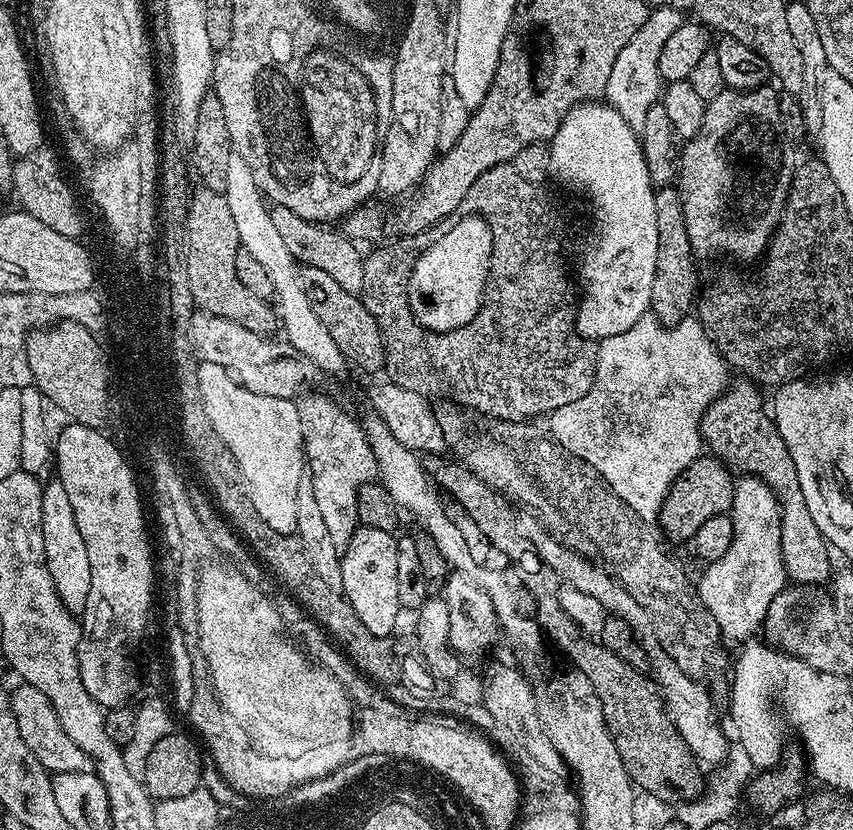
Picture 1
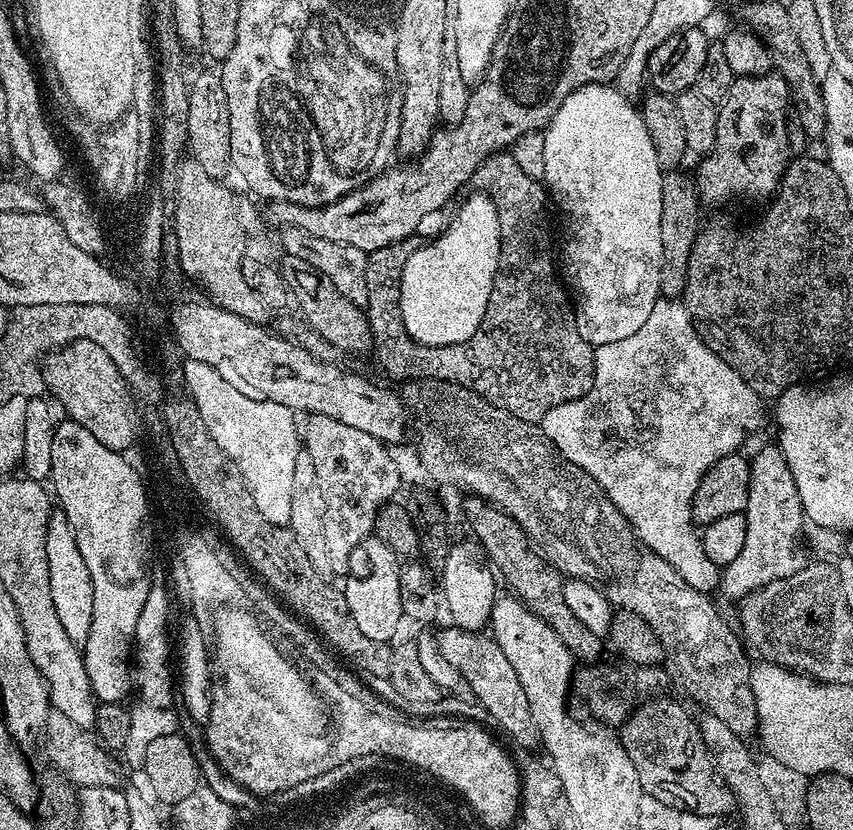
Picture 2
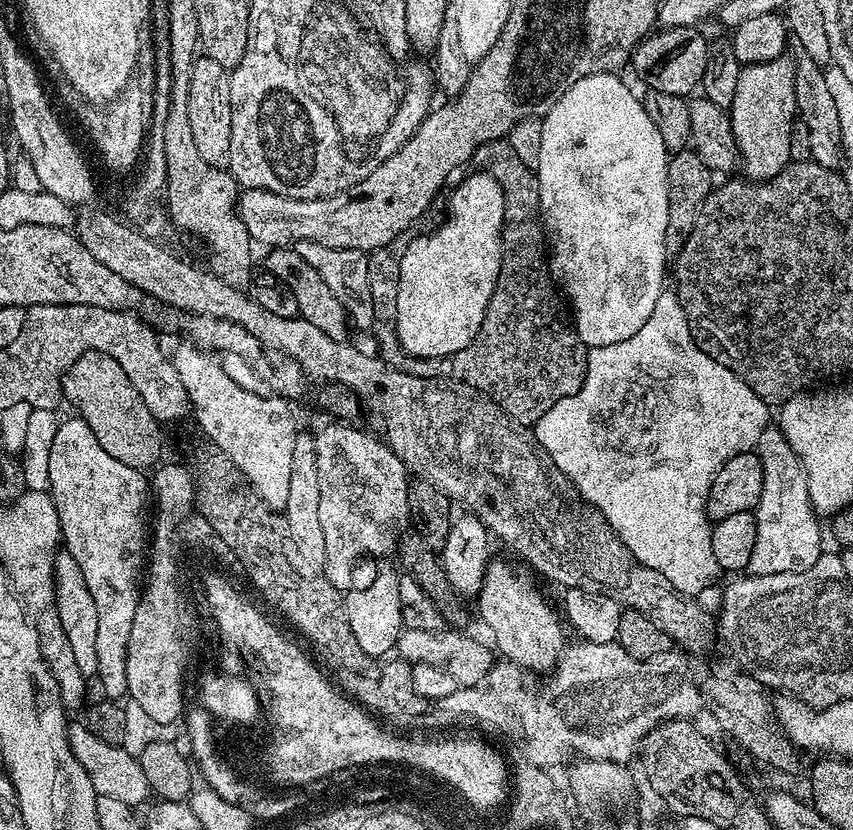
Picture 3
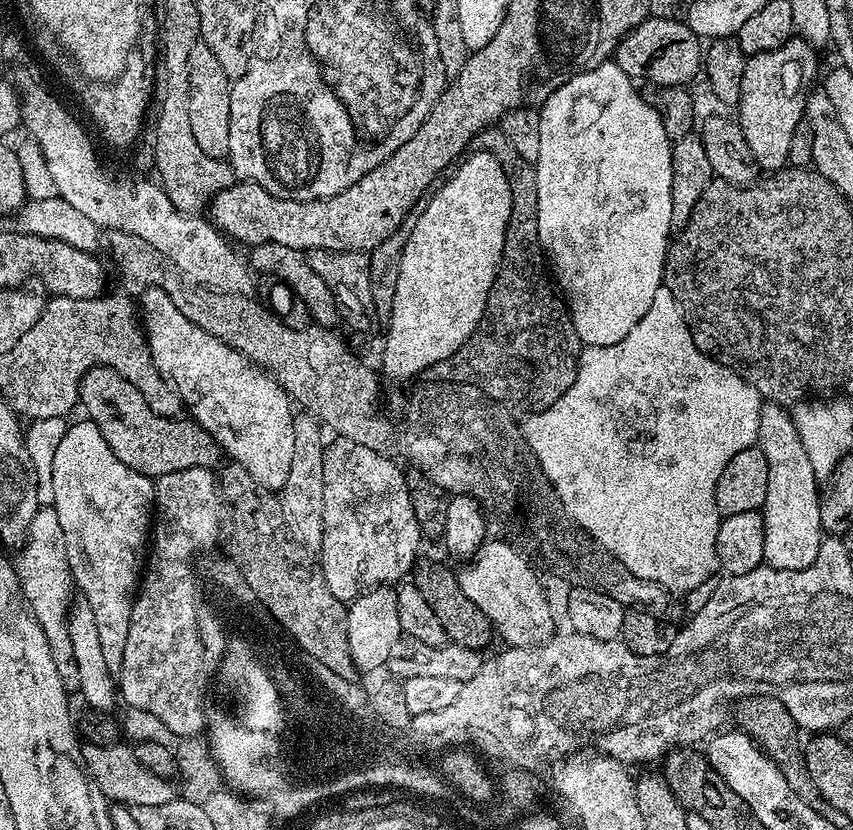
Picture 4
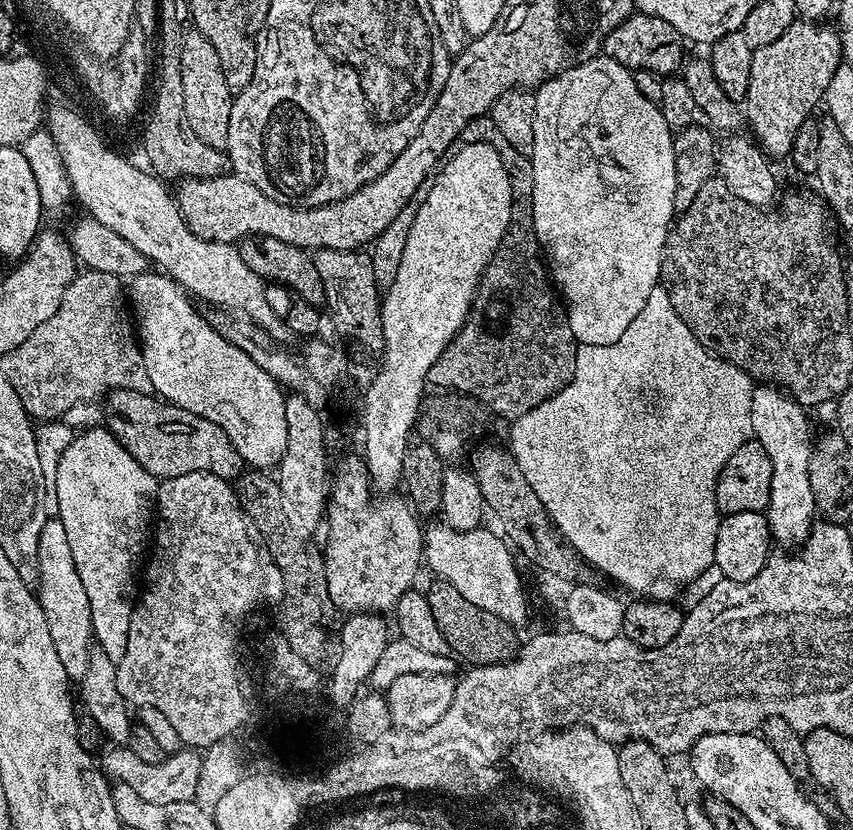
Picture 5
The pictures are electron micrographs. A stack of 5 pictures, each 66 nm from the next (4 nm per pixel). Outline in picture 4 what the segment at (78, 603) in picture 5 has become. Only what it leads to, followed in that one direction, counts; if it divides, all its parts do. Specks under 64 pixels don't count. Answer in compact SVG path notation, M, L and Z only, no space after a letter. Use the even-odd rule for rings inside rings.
M42 506L34 514L27 537L15 553L14 567L28 609L42 626L46 642L50 642L50 654L54 658L54 666L58 666L58 678L62 678L65 688L78 689L78 662L74 660L74 645L70 642L68 629L68 609L74 599L74 581L66 558L66 534L62 534L58 514L50 506Z

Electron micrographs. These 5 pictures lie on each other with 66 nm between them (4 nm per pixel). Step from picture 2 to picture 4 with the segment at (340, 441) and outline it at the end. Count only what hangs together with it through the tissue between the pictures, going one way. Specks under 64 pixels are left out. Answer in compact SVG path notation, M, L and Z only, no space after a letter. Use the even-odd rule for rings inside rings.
M336 436L324 446L322 458L322 542L320 562L325 574L325 584L340 600L351 602L357 596L381 586L392 586L403 581L413 571L421 555L422 537L414 506L410 506L410 490L406 490L405 469L387 460L383 451L362 446L358 442Z

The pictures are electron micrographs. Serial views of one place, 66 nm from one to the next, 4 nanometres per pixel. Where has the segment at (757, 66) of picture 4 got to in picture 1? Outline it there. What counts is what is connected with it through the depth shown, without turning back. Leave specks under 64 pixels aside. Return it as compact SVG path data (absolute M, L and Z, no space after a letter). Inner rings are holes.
M772 86L751 88L749 92L725 90L718 94L718 98L707 101L708 109L702 130L692 140L683 145L680 153L680 175L678 177L678 191L682 198L682 218L686 218L686 234L690 234L690 246L697 257L704 256L729 256L732 260L756 260L767 253L768 244L772 235L780 224L780 216L788 201L788 191L792 185L792 176L797 170L798 159L792 144L788 141L788 132L784 129L784 116L780 113L780 100L776 97L777 89Z

